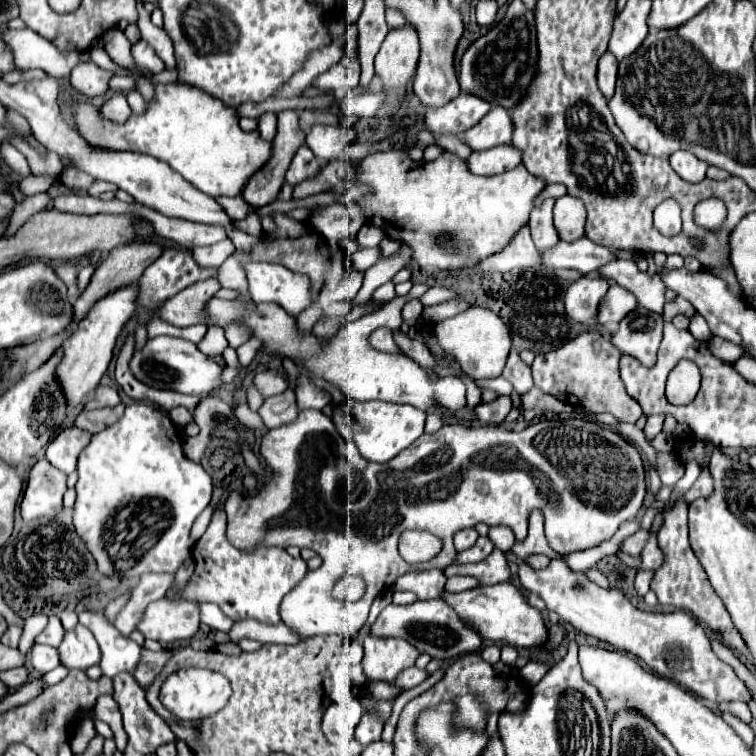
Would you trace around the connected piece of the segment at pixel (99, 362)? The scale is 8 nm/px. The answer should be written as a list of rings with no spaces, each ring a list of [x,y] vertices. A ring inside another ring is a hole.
[[[126,286],[98,300],[94,308],[88,312],[88,316],[78,324],[78,330],[64,342],[62,362],[58,362],[58,378],[62,382],[62,388],[66,390],[66,402],[70,402],[70,406],[80,404],[90,392],[96,390],[100,378],[104,376],[112,360],[112,350],[120,330],[136,310],[134,308],[136,294],[138,286]]]

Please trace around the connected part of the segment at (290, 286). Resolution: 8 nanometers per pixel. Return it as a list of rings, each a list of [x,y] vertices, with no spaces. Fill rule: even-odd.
[[[250,262],[244,268],[254,302],[278,302],[292,316],[316,302],[316,294],[310,290],[310,280],[304,274],[294,274],[280,264],[268,262]]]

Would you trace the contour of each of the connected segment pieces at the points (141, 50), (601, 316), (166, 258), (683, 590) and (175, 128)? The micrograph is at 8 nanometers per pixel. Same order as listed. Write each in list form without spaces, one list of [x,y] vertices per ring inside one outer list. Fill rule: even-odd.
[[[140,40],[138,44],[132,46],[132,58],[140,70],[148,70],[148,72],[162,72],[164,70],[162,58],[144,40]]]
[[[614,284],[610,286],[608,294],[602,298],[600,302],[600,308],[598,308],[598,316],[596,316],[596,322],[602,324],[602,326],[608,326],[612,324],[612,328],[616,330],[618,322],[630,314],[630,310],[638,308],[638,300],[634,298],[634,294],[630,294],[626,288]]]
[[[170,248],[164,250],[162,256],[144,270],[144,274],[139,279],[138,301],[144,308],[152,306],[154,310],[158,310],[158,306],[166,298],[174,296],[182,288],[214,276],[216,276],[216,268],[200,268],[194,262],[190,250],[182,252]]]
[[[682,498],[674,504],[674,508],[670,512],[664,512],[664,526],[658,532],[658,546],[666,556],[664,566],[656,570],[652,586],[650,586],[656,592],[658,602],[662,606],[672,606],[672,608],[694,614],[700,622],[708,624],[712,630],[718,630],[722,640],[732,650],[740,650],[740,652],[746,654],[746,644],[744,644],[742,636],[734,628],[726,606],[722,604],[722,600],[718,598],[718,594],[710,586],[710,582],[706,578],[706,572],[702,570],[702,564],[698,562],[698,558],[694,556],[694,552],[688,544],[688,502],[684,502]]]
[[[174,82],[154,84],[154,90],[156,100],[148,102],[146,114],[130,116],[126,124],[102,120],[88,102],[72,104],[80,134],[94,146],[142,152],[168,162],[184,180],[212,198],[240,196],[248,178],[270,160],[272,142],[262,140],[258,132],[242,132],[234,108],[194,86]]]

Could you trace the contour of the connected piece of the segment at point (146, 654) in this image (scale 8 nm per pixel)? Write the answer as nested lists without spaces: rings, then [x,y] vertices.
[[[142,646],[142,658],[140,658],[140,662],[138,662],[136,670],[134,670],[136,682],[138,682],[142,688],[146,688],[146,686],[150,684],[150,680],[154,680],[156,674],[162,670],[164,662],[168,662],[170,654],[172,654],[170,650],[150,652],[150,650],[146,650],[146,648]]]

